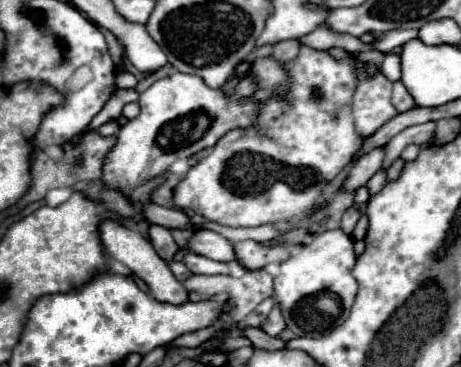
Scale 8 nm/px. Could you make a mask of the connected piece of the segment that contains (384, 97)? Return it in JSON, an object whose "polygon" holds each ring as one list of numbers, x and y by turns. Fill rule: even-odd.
{"polygon":[[357,61,359,85,353,97,353,117,355,129,363,137,373,135,381,129,391,117,397,115,397,109,391,103,391,81,387,81,381,73,369,77,363,71,363,63]]}

